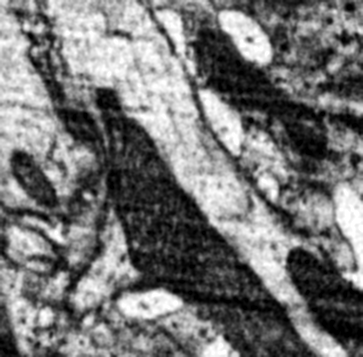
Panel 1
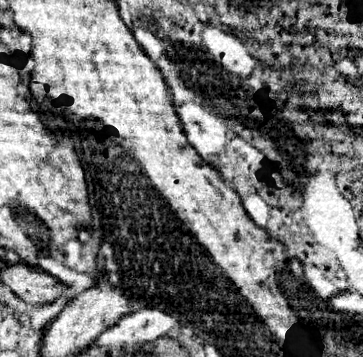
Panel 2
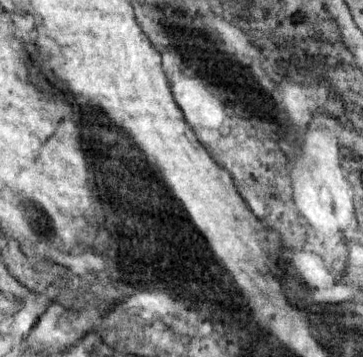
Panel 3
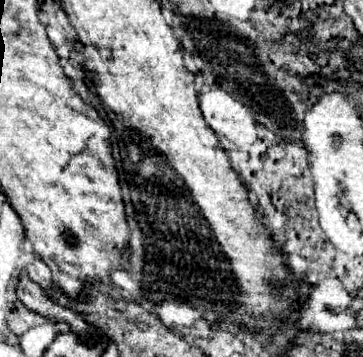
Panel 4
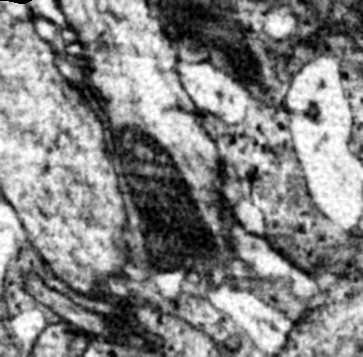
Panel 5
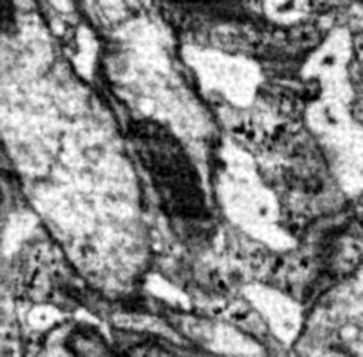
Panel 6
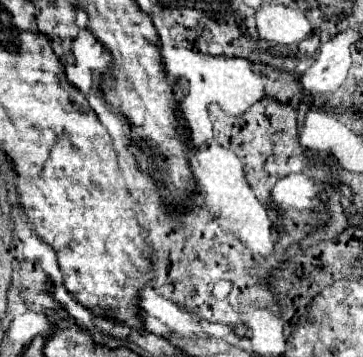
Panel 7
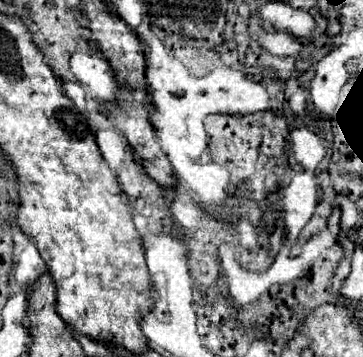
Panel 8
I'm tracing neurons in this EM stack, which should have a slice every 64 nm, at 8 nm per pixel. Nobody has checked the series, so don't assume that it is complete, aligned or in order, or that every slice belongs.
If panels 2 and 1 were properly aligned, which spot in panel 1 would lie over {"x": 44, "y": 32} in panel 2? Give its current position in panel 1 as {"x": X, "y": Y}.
{"x": 64, "y": 5}

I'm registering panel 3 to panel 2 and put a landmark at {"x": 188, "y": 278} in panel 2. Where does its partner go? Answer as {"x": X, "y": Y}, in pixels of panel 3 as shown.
{"x": 185, "y": 266}

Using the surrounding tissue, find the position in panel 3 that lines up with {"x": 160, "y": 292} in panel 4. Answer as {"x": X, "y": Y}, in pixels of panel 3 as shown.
{"x": 137, "y": 274}

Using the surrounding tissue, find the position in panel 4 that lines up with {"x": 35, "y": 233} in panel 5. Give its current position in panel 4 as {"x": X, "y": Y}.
{"x": 45, "y": 246}

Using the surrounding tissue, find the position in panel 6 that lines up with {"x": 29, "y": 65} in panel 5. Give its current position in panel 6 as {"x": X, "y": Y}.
{"x": 36, "y": 57}

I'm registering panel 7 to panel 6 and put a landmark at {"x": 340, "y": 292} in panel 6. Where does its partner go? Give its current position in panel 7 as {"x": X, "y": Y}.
{"x": 326, "y": 309}

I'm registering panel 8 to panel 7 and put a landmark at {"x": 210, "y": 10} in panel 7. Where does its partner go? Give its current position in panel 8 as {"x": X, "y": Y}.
{"x": 204, "y": 26}

